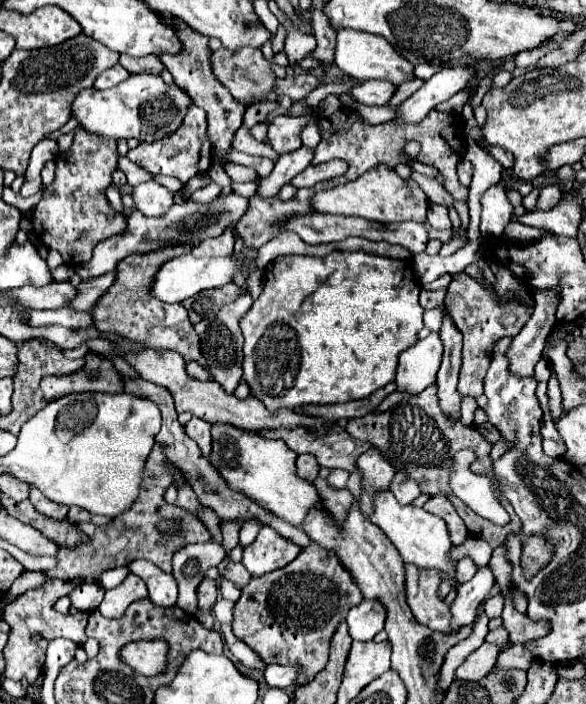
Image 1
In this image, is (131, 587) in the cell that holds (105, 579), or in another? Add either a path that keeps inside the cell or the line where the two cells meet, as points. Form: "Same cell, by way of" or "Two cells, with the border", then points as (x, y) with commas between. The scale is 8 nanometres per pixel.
Two cells, with the border (106, 590), (116, 587), (117, 585), (120, 585), (127, 578), (127, 575), (130, 575), (131, 573)

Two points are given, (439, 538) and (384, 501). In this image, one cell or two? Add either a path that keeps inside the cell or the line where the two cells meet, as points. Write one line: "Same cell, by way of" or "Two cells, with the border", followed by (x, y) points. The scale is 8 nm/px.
Same cell, by way of (406, 533)

